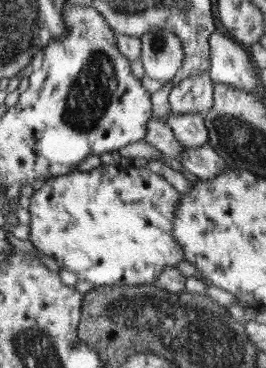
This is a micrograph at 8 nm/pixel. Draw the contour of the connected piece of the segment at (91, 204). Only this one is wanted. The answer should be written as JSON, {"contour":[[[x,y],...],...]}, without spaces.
{"contour":[[[102,163],[91,171],[73,170],[67,175],[60,175],[44,180],[42,187],[30,197],[29,240],[37,250],[45,253],[45,255],[49,255],[49,257],[53,257],[64,269],[73,271],[79,280],[89,281],[89,283],[93,283],[98,289],[113,284],[127,286],[141,285],[143,283],[151,284],[157,281],[158,275],[163,270],[166,268],[175,268],[181,261],[185,260],[184,251],[173,235],[174,215],[177,204],[180,202],[180,196],[180,193],[165,178],[150,172],[147,167],[135,168],[130,166],[129,168],[124,168],[120,165],[106,165]]]}

